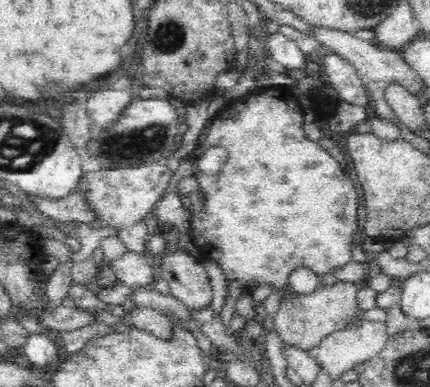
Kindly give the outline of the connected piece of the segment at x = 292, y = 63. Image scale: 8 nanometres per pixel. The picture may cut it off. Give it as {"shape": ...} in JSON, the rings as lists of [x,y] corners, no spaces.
{"shape":[[[281,32],[271,34],[265,46],[268,55],[289,70],[301,70],[307,63],[306,55],[301,51],[297,42]]]}

